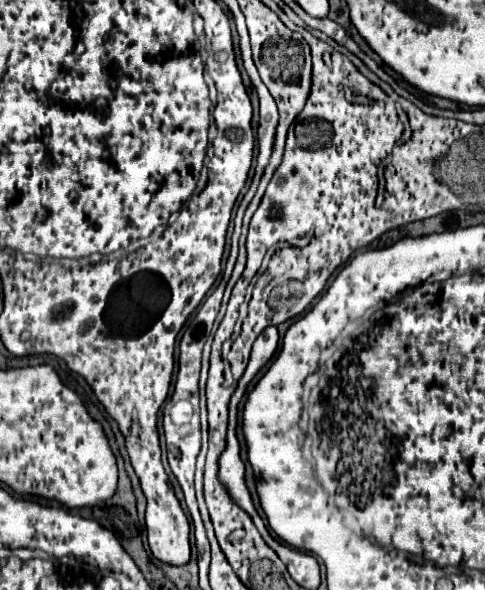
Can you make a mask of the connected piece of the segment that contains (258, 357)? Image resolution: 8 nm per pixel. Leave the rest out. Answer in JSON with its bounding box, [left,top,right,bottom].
[230,326,278,410]

